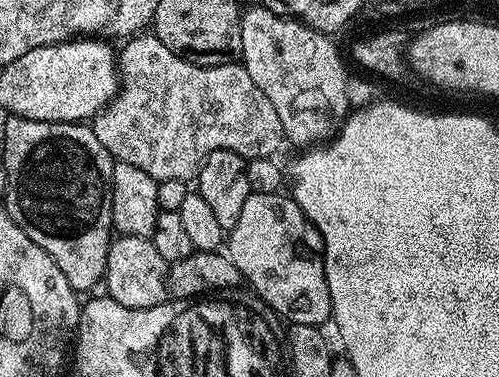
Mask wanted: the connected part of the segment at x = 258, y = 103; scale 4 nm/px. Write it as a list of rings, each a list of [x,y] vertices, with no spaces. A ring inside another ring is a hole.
[[[141,32],[127,39],[123,45],[124,47],[119,47],[118,50],[120,88],[116,91],[116,97],[112,99],[110,105],[105,110],[101,110],[90,122],[94,136],[98,136],[102,148],[106,148],[106,152],[111,154],[116,162],[134,164],[134,168],[142,168],[142,172],[146,172],[157,182],[162,180],[188,182],[199,175],[200,165],[210,156],[210,152],[229,150],[242,155],[246,160],[250,158],[271,158],[277,153],[275,150],[279,148],[280,142],[285,141],[284,129],[278,120],[278,112],[274,112],[274,104],[270,104],[270,100],[266,100],[266,96],[260,91],[258,84],[254,84],[254,80],[250,80],[250,72],[246,72],[246,68],[240,62],[231,62],[221,66],[196,66],[194,63],[186,61],[185,58],[179,58],[174,52],[170,52],[170,48],[166,48],[166,44],[162,44],[162,40],[158,40],[155,33],[152,32]]]

